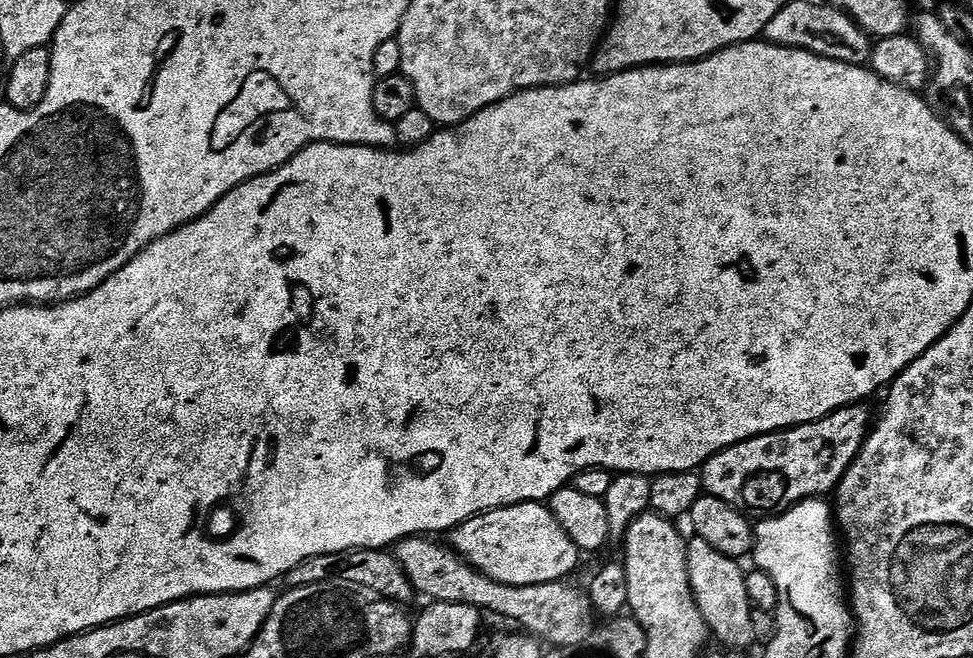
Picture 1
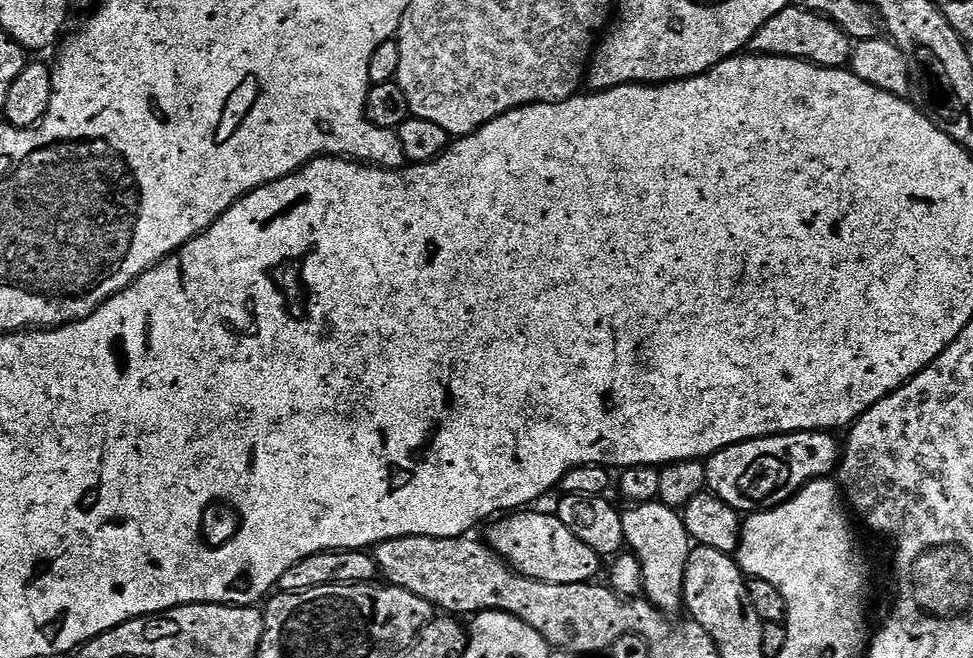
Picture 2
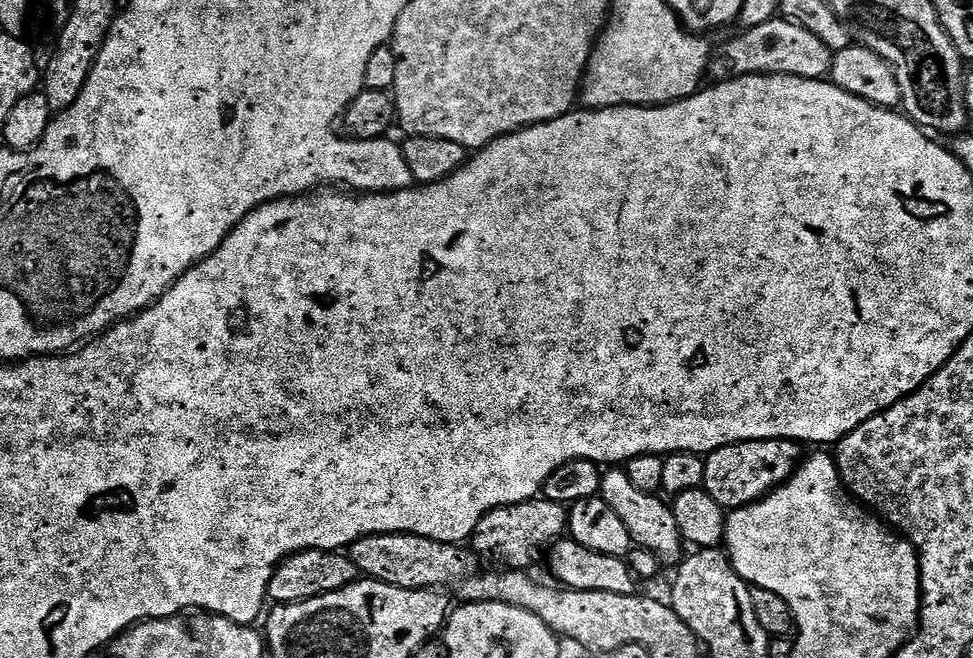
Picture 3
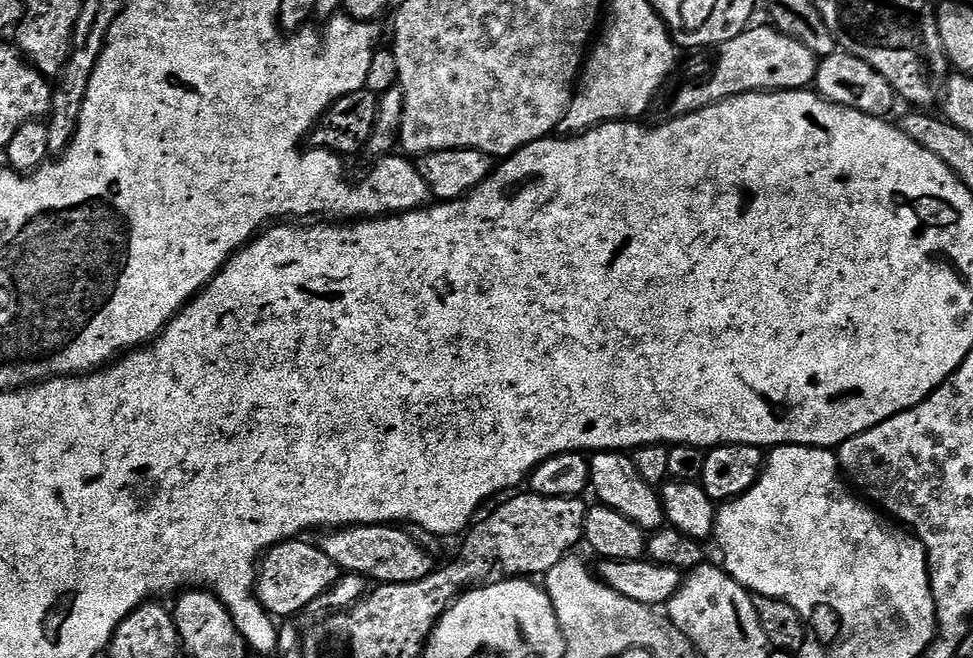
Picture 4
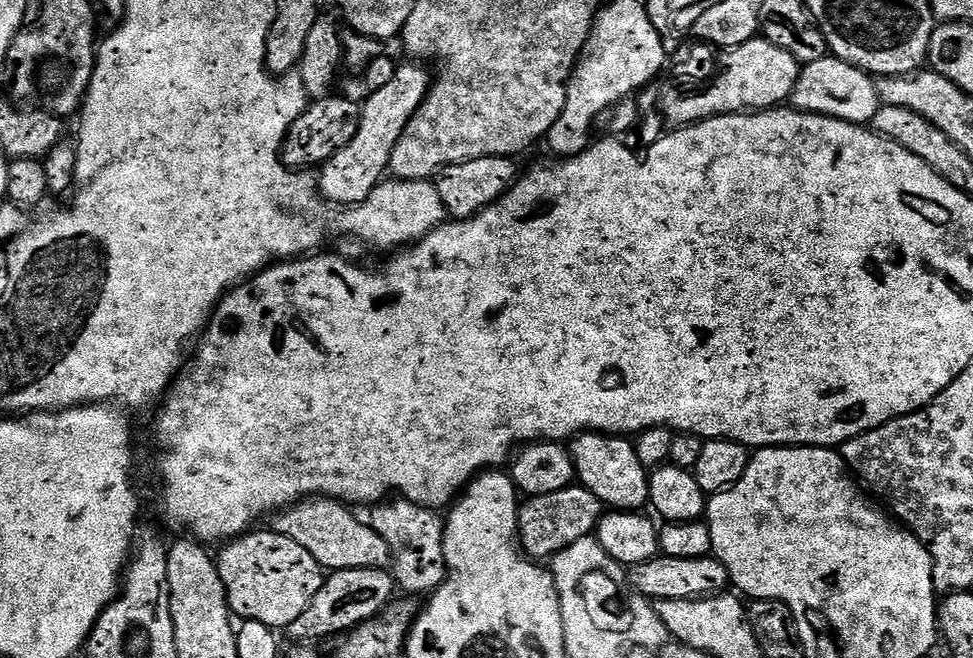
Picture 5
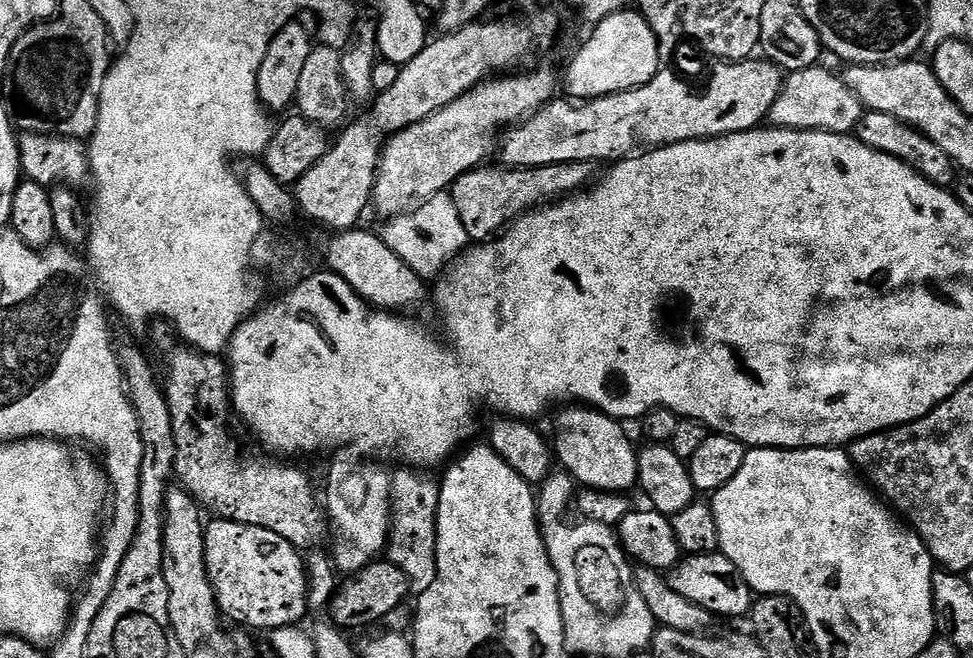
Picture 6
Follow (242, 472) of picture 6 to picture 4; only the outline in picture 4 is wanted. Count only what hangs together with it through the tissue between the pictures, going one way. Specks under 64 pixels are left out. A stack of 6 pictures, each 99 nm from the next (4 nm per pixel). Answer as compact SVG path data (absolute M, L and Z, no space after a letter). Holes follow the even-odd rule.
M392 524L341 526L327 533L328 537L322 541L322 547L326 555L345 573L356 573L357 576L386 584L413 584L433 571L434 564L424 553L423 546L403 530L408 531Z

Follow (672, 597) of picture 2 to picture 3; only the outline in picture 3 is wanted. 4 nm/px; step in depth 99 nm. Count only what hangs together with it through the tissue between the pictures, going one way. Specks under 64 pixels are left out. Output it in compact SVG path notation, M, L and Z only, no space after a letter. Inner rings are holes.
M608 470L600 478L600 496L612 507L614 514L618 514L622 522L626 522L626 530L630 530L633 541L639 547L653 552L661 565L676 566L681 563L682 541L678 522L674 518L671 507L667 503L663 504L659 500L661 498L659 495L638 490L638 486L630 482L627 471Z

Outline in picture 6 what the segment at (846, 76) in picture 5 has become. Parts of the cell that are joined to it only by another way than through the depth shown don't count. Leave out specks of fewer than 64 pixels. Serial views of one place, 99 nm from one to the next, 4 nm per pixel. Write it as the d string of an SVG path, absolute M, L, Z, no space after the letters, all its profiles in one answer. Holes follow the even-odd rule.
M825 66L807 68L793 72L785 79L782 90L770 106L767 123L774 128L790 130L818 130L819 132L855 133L856 126L866 111L860 99L855 96L839 75Z

